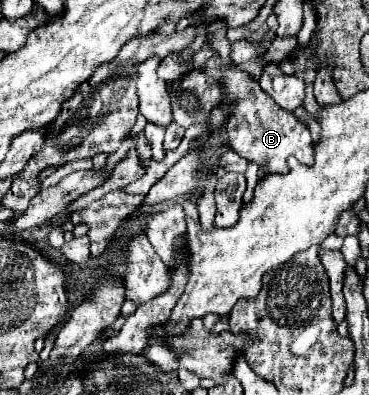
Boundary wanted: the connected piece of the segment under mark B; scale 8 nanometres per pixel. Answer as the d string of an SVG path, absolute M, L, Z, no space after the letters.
M213 21L209 23L209 45L217 53L225 65L221 71L221 83L225 91L225 101L229 105L229 117L227 117L227 135L229 145L247 161L255 161L259 167L265 167L267 173L285 173L287 157L295 155L301 163L311 165L313 163L313 139L309 133L309 127L301 123L295 113L279 107L257 83L253 75L247 71L241 71L237 67L231 67L231 41L227 39L229 25L225 21Z

